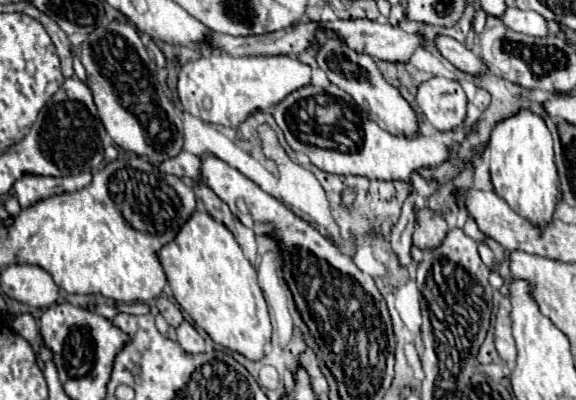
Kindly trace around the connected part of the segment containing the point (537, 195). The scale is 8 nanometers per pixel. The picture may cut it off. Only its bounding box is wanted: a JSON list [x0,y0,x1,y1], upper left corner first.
[489,111,559,223]

